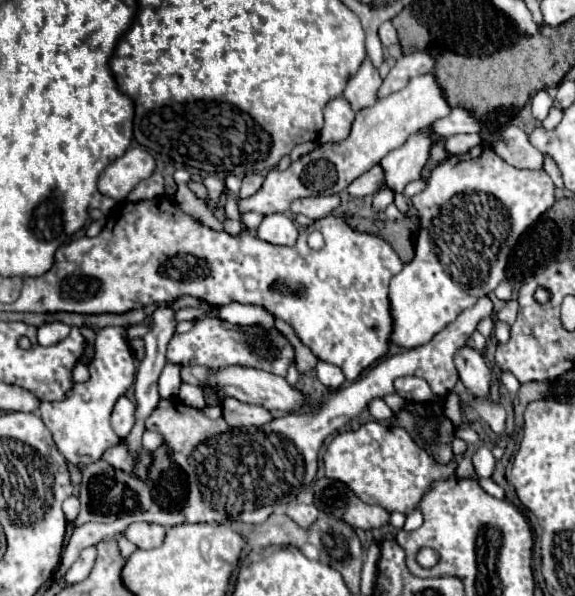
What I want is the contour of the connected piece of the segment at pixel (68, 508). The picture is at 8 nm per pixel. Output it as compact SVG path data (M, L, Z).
M75 495L67 497L67 499L63 501L63 511L65 511L67 521L75 521L75 517L79 515L79 499L77 499Z

